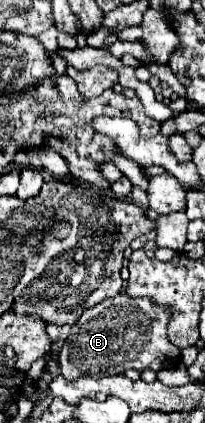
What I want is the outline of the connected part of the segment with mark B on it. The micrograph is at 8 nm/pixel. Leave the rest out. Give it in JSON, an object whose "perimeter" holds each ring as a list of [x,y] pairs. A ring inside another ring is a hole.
{"perimeter":[[[118,294],[102,300],[80,316],[64,340],[58,358],[62,376],[66,380],[102,378],[124,374],[130,368],[150,368],[158,372],[162,368],[176,366],[180,362],[180,348],[172,346],[168,340],[168,320],[170,314],[164,308],[154,306],[150,298],[130,298],[126,294]]]}

